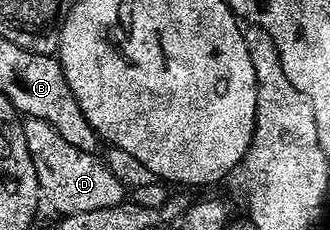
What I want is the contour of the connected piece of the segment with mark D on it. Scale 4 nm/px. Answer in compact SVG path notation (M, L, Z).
M32 116L23 122L25 138L29 146L29 154L33 158L33 166L37 170L39 191L56 208L59 214L77 214L89 210L105 210L105 206L117 206L124 203L125 189L123 183L113 175L98 155L73 146L73 142L65 142L49 122L38 120Z

